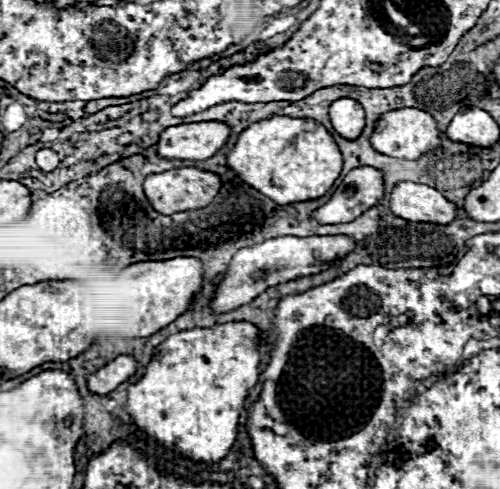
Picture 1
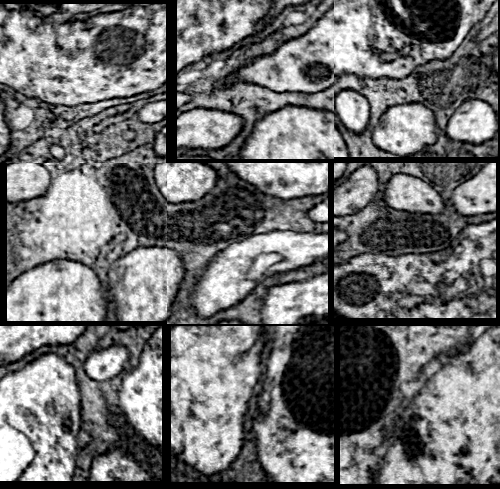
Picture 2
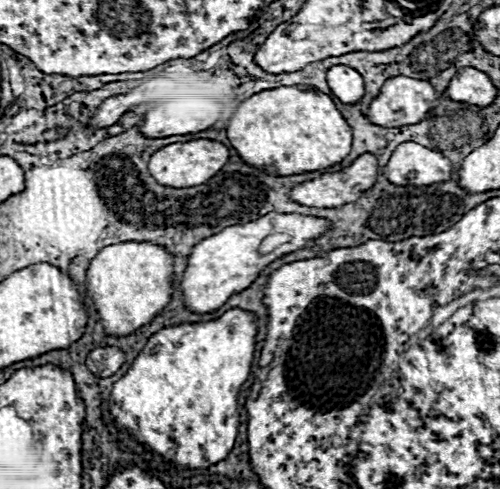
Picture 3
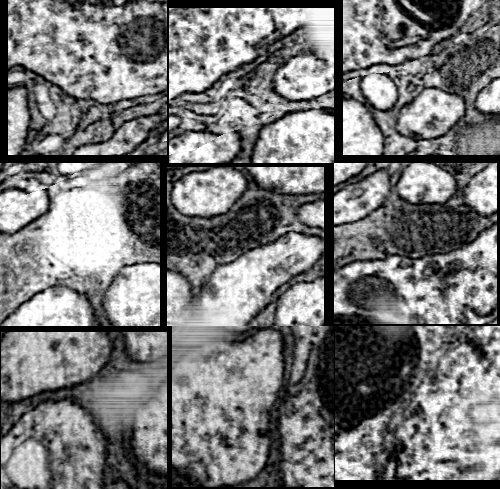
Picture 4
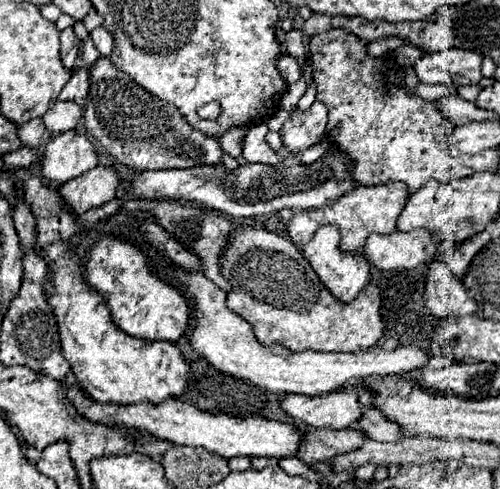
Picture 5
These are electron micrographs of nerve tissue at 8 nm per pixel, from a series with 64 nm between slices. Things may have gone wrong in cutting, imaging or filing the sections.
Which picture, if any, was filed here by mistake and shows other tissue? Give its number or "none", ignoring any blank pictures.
5

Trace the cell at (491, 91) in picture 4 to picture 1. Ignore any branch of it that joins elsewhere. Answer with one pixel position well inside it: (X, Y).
(475, 127)

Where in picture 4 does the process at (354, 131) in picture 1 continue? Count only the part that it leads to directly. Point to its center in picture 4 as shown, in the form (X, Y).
(380, 90)

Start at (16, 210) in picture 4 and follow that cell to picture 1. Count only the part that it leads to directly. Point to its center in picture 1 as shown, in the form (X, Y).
(2, 203)

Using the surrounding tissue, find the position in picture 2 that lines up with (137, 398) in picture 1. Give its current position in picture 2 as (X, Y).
(136, 388)

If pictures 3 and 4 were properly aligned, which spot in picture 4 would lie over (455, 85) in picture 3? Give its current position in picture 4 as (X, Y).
(488, 97)

